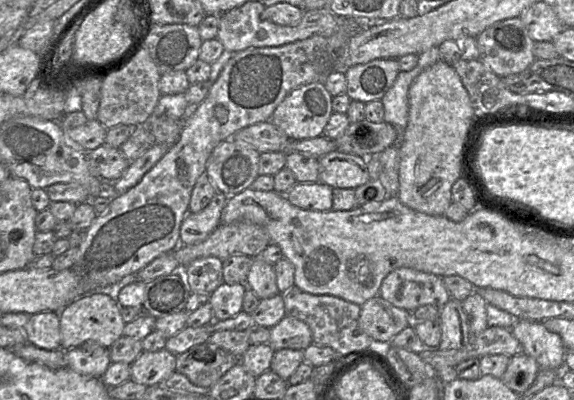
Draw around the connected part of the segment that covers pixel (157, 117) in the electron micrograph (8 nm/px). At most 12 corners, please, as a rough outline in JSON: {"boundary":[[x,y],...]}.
{"boundary":[[184,93],[161,95],[144,124],[154,144],[174,144],[187,105]]}

